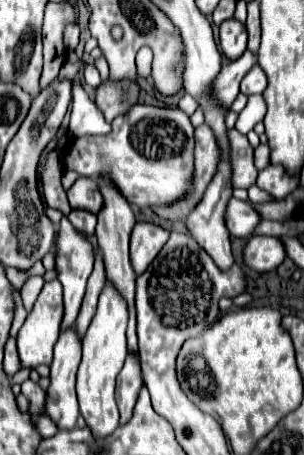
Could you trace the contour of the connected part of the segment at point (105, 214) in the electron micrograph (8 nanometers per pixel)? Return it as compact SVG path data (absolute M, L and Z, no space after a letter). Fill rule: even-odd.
M98 181L102 195L104 195L104 209L102 213L98 213L98 225L96 225L96 237L98 237L98 247L104 259L104 267L106 267L106 279L108 283L124 297L124 301L128 303L128 331L126 331L126 339L128 339L128 351L136 353L138 357L138 339L136 339L136 309L134 309L134 283L136 283L136 273L130 265L130 257L128 257L128 239L134 227L134 213L128 205L128 201L118 193L118 189L114 189L108 181Z

